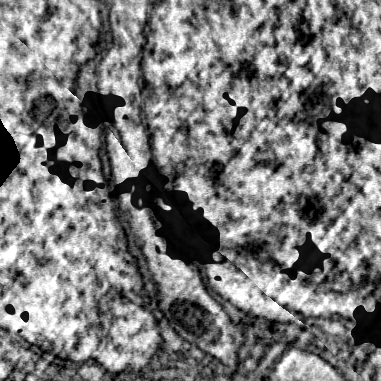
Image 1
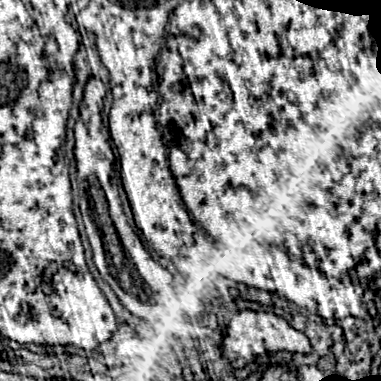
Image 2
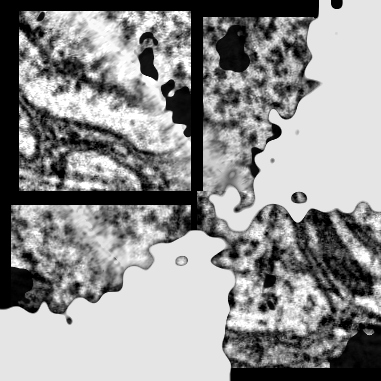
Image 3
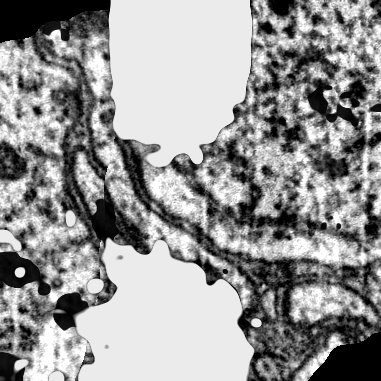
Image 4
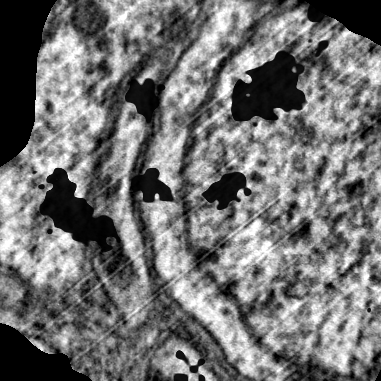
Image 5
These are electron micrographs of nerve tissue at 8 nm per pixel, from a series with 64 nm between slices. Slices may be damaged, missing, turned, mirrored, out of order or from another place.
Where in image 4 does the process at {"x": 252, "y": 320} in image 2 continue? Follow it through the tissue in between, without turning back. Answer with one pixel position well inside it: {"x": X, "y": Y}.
{"x": 308, "y": 303}

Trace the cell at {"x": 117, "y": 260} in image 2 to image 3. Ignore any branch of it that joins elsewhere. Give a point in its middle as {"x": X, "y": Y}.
{"x": 359, "y": 275}

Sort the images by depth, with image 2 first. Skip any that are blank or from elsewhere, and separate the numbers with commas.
2, 3, 5, 4, 1

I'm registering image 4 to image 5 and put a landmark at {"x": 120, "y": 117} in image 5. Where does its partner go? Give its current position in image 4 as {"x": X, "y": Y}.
{"x": 87, "y": 207}

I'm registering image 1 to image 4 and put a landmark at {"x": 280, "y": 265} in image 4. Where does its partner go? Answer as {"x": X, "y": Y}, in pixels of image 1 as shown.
{"x": 266, "y": 321}

